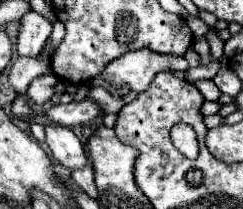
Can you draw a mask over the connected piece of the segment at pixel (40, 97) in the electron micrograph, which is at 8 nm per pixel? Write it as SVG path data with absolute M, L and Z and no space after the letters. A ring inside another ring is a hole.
M46 72L46 74L42 74L42 76L36 76L34 80L32 80L32 84L28 86L28 100L30 102L34 102L34 104L46 104L50 98L52 98L52 94L54 94L54 84L58 82L58 78L56 78L56 74L52 74L52 72Z

